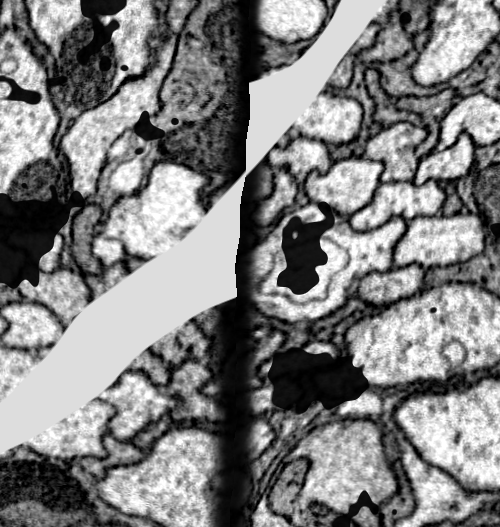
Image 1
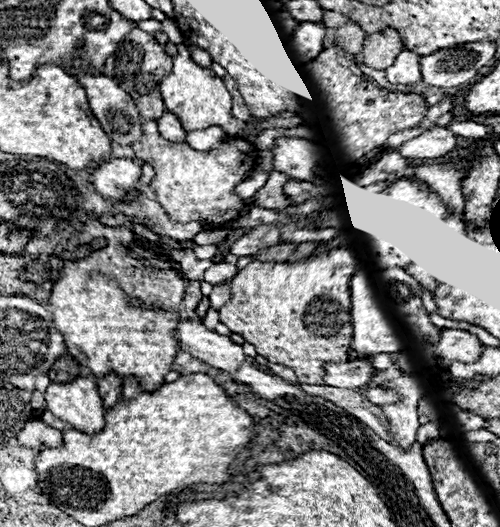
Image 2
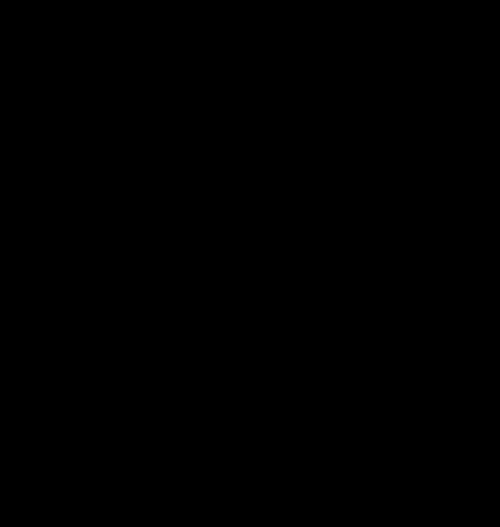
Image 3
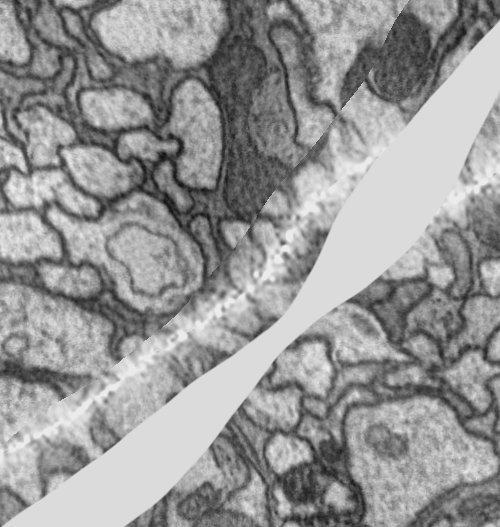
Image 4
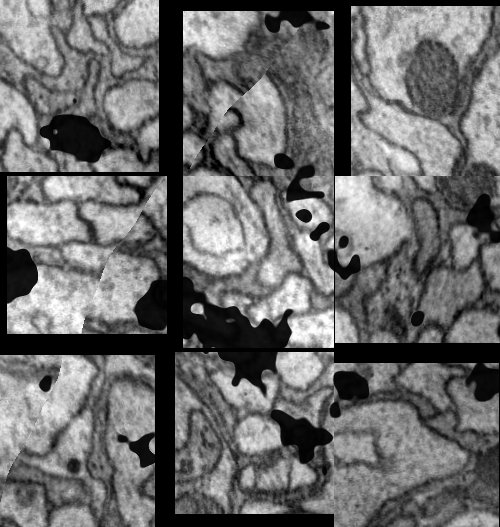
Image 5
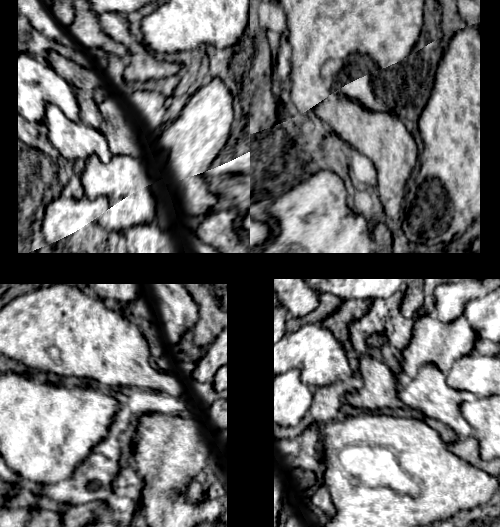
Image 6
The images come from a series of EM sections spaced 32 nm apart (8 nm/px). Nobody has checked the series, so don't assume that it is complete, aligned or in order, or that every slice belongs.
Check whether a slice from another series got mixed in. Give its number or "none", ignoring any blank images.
2

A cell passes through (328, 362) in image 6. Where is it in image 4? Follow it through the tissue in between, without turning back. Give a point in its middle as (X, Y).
(353, 329)

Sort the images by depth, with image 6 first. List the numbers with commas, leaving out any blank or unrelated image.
6, 5, 1, 4

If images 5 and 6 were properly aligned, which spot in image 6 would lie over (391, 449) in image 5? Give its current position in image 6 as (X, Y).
(417, 473)

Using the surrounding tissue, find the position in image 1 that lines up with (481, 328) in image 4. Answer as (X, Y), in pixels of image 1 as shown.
(67, 308)

